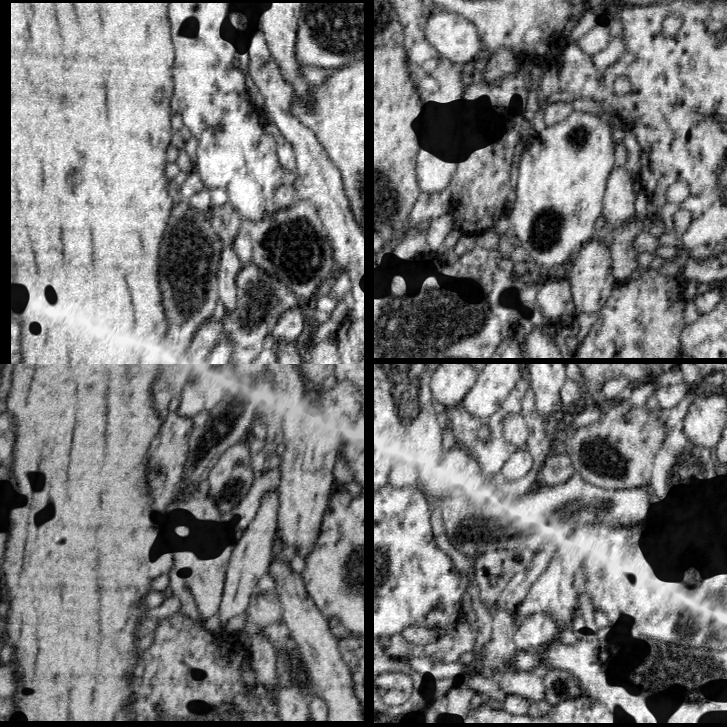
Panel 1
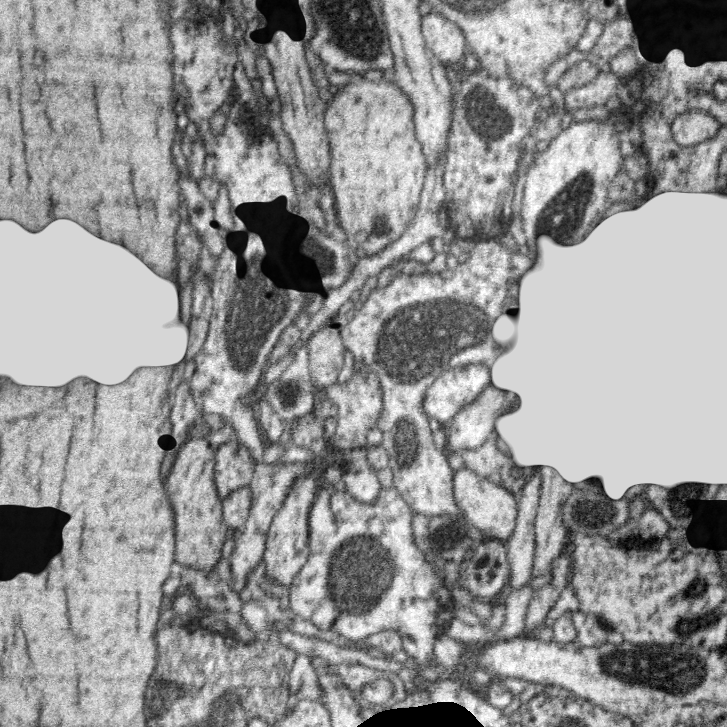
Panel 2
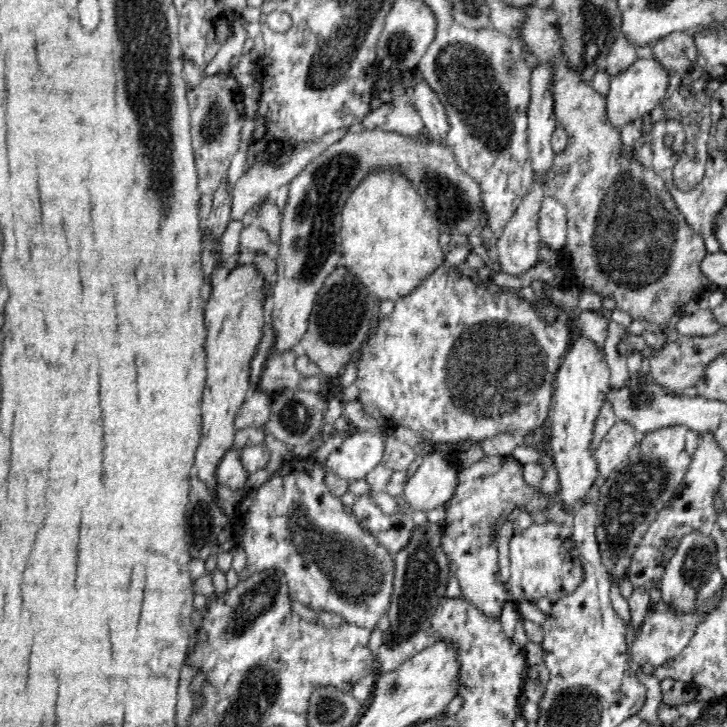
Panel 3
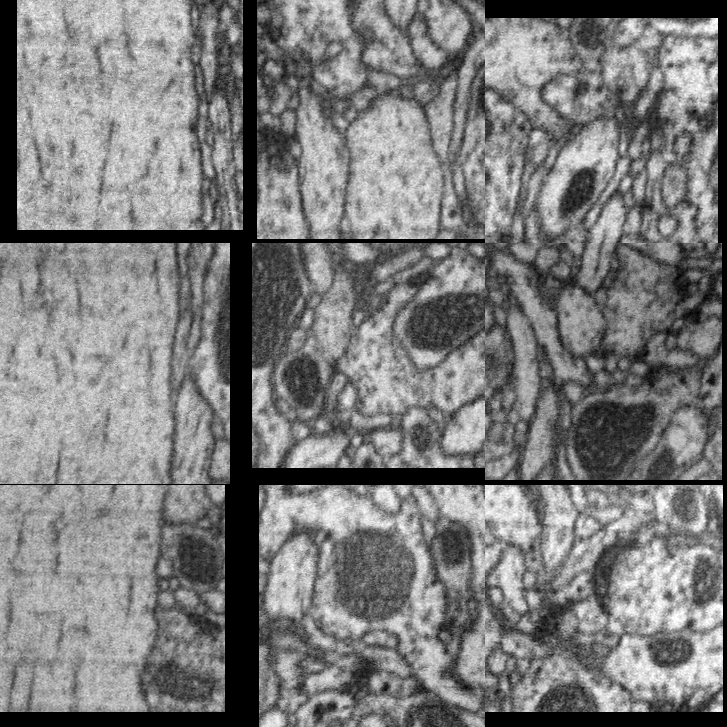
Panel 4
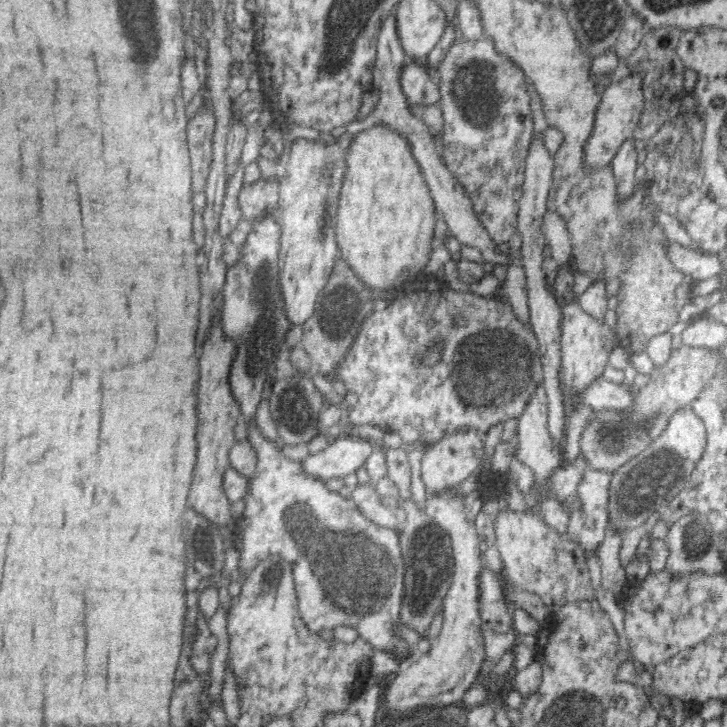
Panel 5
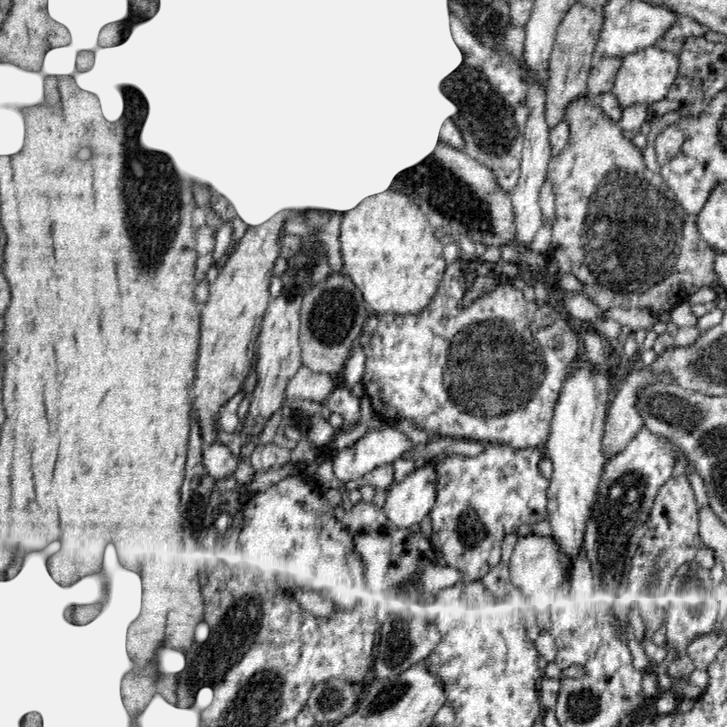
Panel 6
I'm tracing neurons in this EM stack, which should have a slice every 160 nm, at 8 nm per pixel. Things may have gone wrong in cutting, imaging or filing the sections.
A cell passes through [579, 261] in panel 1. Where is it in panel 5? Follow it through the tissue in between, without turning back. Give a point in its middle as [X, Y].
[586, 343]

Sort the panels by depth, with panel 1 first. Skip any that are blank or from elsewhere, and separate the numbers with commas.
1, 2, 4, 5, 3, 6

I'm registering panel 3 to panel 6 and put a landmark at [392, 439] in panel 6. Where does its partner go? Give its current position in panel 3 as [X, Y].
[398, 439]

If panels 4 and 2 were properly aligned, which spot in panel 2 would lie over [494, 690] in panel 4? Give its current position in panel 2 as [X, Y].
[499, 705]

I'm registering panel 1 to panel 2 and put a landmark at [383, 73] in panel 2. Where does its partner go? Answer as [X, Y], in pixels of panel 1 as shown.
[387, 64]

